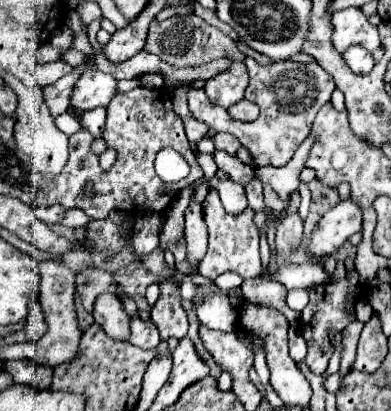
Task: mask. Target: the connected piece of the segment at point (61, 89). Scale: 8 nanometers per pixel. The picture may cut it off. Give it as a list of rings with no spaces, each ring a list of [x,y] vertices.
[[[62,77],[52,85],[44,87],[44,103],[50,109],[52,117],[62,115],[68,109],[68,95],[72,93],[76,77]]]

